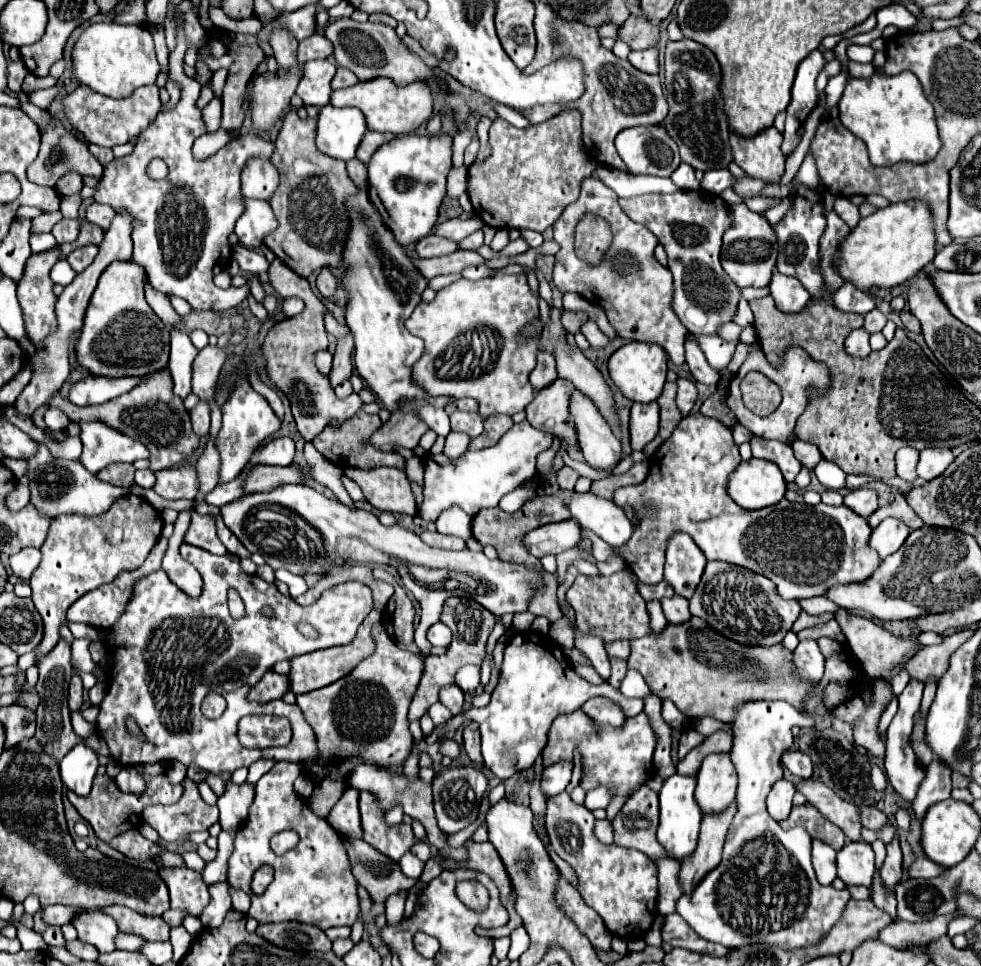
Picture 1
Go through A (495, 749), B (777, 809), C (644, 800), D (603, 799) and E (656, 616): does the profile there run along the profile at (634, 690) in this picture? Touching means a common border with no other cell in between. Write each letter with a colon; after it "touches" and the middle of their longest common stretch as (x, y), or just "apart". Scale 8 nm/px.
A: touches (629, 697)
B: apart
C: apart
D: apart
E: apart

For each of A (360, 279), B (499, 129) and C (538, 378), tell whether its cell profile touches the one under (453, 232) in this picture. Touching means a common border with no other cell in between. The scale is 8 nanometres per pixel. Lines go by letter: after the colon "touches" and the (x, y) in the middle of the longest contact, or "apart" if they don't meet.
A: apart
B: touches (480, 218)
C: apart

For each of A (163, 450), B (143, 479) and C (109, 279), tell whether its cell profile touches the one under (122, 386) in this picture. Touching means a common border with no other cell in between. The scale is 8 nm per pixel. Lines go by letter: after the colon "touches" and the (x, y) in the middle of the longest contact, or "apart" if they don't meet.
A: touches (109, 400)
B: apart
C: touches (121, 376)

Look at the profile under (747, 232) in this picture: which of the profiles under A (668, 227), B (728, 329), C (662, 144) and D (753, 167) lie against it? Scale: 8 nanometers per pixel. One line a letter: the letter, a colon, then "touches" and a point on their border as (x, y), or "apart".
A: touches (720, 252)
B: apart
C: apart
D: apart

